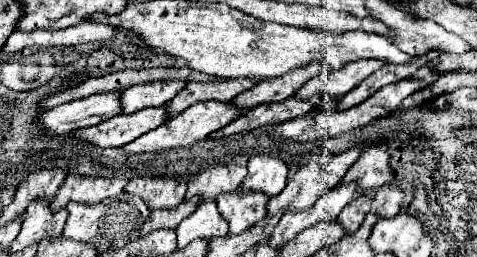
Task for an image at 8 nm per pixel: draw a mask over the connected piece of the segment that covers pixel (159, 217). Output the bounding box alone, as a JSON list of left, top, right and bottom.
[142,197,198,237]

